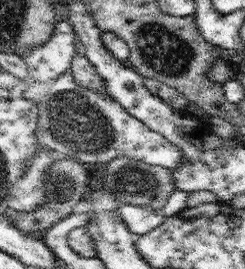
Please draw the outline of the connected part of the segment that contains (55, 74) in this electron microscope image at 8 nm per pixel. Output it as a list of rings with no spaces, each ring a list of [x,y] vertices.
[[[62,21],[56,24],[49,41],[28,51],[23,59],[27,62],[29,77],[33,77],[35,81],[47,81],[49,79],[57,79],[70,69],[72,66],[72,59],[75,56],[75,32],[68,21]]]

